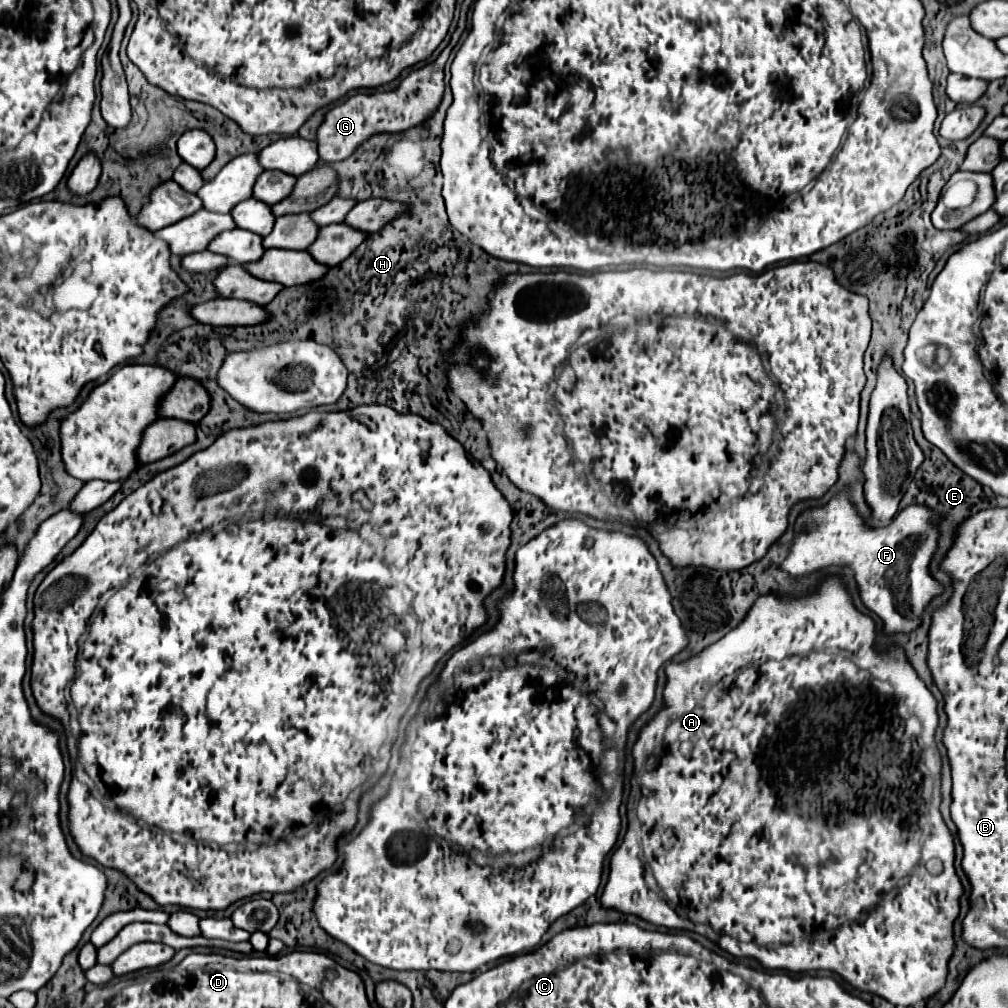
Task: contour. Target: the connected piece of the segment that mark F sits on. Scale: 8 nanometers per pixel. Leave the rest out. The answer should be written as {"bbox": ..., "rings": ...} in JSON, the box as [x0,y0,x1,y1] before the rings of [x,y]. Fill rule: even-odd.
{"bbox":[781,493,944,633],"rings":[[[839,493],[825,507],[809,509],[797,519],[795,543],[791,555],[781,567],[791,575],[807,575],[831,565],[851,567],[859,583],[862,602],[883,619],[885,633],[909,633],[921,623],[925,605],[944,591],[941,583],[929,575],[929,561],[937,549],[939,537],[933,525],[937,519],[939,515],[929,507],[913,505],[897,513],[893,523],[887,527],[869,529],[847,499],[847,493]],[[807,525],[809,533],[803,533]],[[894,596],[901,599],[894,603]]]}

